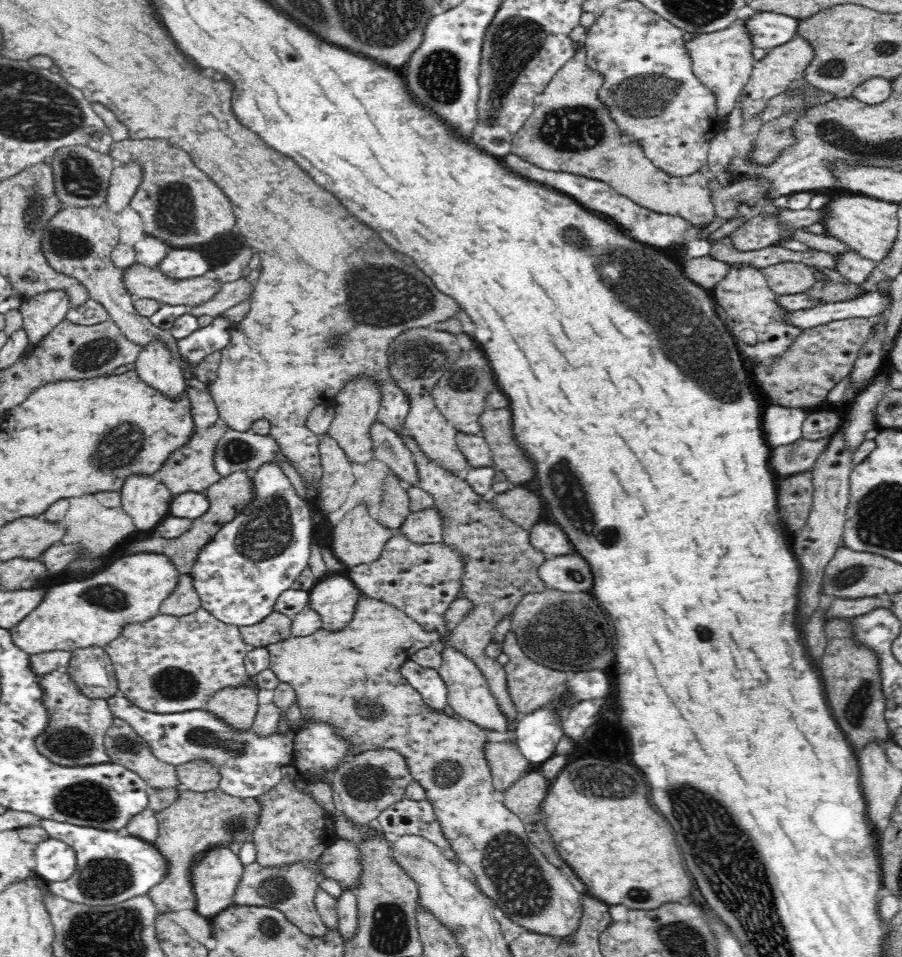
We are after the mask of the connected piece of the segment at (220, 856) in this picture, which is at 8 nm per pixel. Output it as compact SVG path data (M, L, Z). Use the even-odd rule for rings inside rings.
M219 846L207 850L206 856L195 862L191 870L196 896L196 910L206 918L215 917L218 912L233 905L236 889L244 874L244 864L229 846Z

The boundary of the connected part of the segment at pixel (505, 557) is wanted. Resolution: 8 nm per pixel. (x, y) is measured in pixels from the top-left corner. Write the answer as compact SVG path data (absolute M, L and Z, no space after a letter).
M405 429L396 433L412 453L412 460L418 472L417 485L431 494L435 506L444 517L443 542L456 550L460 549L465 558L461 590L475 607L464 621L453 626L449 644L456 650L461 650L477 664L485 676L490 693L497 701L499 711L508 719L508 731L514 732L518 711L508 691L506 668L496 657L486 654L486 647L493 641L497 623L506 617L506 614L511 614L526 594L539 593L548 588L538 574L538 566L548 556L532 546L528 529L523 529L508 519L493 501L486 501L463 477L446 471L428 458L414 437L407 434Z

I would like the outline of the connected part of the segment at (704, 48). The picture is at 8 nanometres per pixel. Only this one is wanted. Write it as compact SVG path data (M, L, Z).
M750 15L738 19L726 30L689 37L685 44L692 59L694 74L701 84L716 95L718 114L721 118L725 118L737 106L738 98L749 81L756 62L752 54L752 49L756 46L753 45L751 32L747 29L748 19L751 19Z

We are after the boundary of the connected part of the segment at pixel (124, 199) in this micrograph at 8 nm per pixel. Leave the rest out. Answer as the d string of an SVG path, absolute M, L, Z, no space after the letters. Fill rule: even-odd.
M132 160L112 169L106 206L110 207L110 211L118 213L130 206L132 198L140 190L143 168L139 162Z

